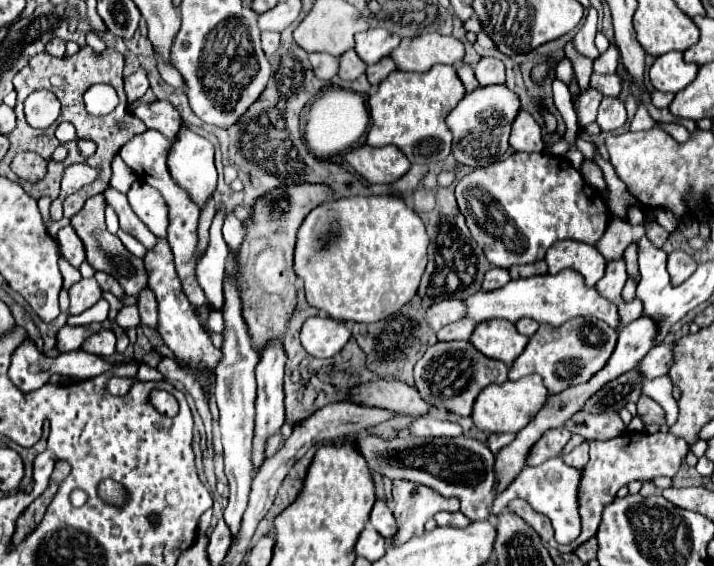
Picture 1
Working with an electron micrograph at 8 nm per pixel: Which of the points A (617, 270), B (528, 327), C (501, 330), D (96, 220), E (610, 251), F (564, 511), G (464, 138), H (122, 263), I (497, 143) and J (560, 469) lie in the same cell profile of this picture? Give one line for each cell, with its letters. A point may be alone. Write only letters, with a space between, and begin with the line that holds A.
A
B
C
D H
E
F J
G I

